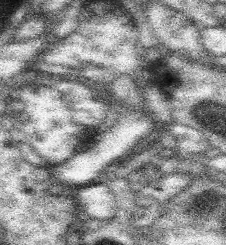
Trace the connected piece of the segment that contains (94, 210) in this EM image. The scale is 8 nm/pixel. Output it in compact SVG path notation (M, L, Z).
M92 182L88 186L76 189L74 194L83 216L98 218L100 221L106 222L116 214L115 194L108 182Z

